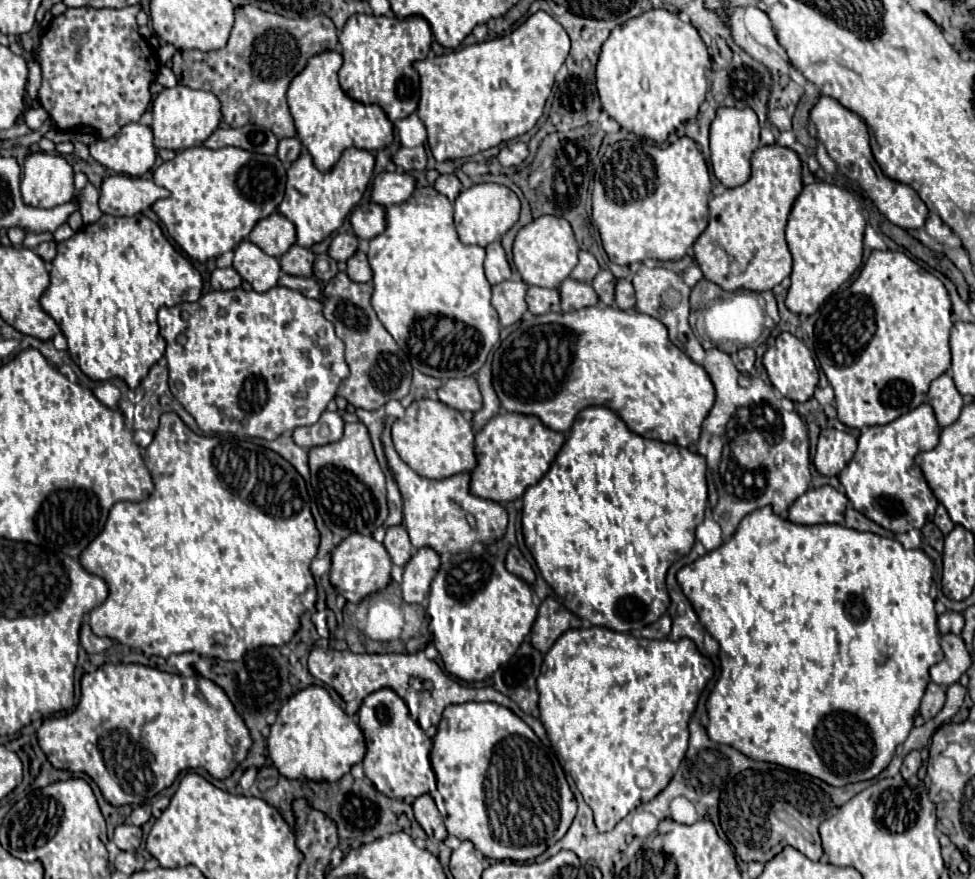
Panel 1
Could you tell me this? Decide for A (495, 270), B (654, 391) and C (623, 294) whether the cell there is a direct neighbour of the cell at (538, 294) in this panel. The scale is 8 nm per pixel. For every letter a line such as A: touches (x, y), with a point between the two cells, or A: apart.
A: apart
B: touches (541, 313)
C: apart

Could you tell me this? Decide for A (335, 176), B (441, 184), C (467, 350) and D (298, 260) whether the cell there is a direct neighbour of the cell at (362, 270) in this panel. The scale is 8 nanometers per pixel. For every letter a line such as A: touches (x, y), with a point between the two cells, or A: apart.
A: apart
B: apart
C: touches (369, 266)
D: apart

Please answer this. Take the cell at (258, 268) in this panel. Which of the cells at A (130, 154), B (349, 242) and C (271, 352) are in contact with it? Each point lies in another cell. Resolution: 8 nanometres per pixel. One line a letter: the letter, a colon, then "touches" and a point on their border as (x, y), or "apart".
A: apart
B: apart
C: touches (264, 291)

